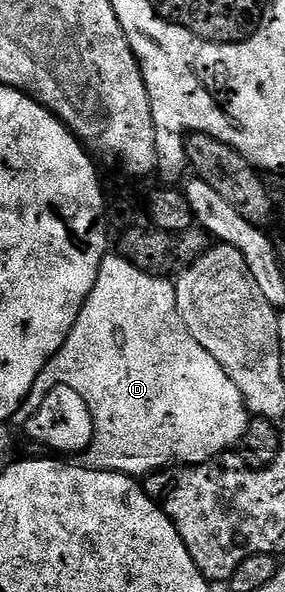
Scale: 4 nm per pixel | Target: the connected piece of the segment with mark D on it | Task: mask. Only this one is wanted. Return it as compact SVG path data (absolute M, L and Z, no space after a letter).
M109 253L104 256L102 265L98 269L98 281L94 281L94 289L90 289L90 297L86 297L86 305L82 305L82 313L78 313L78 321L74 321L74 329L70 329L70 337L66 337L62 349L58 349L58 353L54 353L52 360L45 365L42 373L34 381L26 401L22 401L22 405L16 411L16 419L26 425L32 420L34 413L38 413L42 401L46 401L48 394L56 387L74 389L74 393L78 393L78 397L82 397L82 401L86 401L92 414L94 437L86 452L87 466L94 467L97 471L117 471L133 477L147 477L154 471L163 471L177 465L213 462L217 457L223 456L220 455L223 451L228 451L231 447L233 450L239 444L245 429L248 428L250 418L249 409L244 404L244 395L238 389L238 385L234 385L234 381L230 381L226 369L222 369L222 365L218 365L218 361L214 361L214 357L210 357L210 353L206 353L206 349L202 349L202 345L198 345L198 341L194 341L190 329L186 329L186 325L178 313L175 282L171 278L151 275L138 269L129 259L125 259L119 253Z

